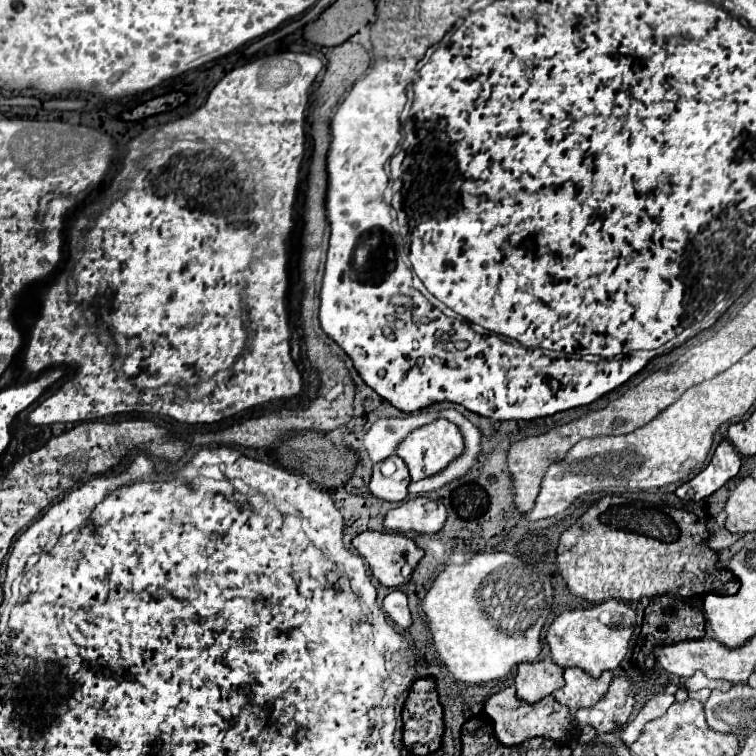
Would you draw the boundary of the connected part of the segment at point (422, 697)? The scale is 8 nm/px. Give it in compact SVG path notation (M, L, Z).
M433 677L417 679L403 707L403 743L413 755L429 755L441 747L443 709Z

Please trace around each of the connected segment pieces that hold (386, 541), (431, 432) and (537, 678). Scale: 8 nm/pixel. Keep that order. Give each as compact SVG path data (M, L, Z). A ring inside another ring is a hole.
M365 531L353 539L353 547L371 567L375 579L385 587L401 587L411 581L411 573L423 557L423 549L415 545L413 539L407 539L401 533L379 533L379 531Z
M437 419L425 427L419 427L413 433L409 433L403 439L403 443L397 447L397 455L407 463L411 479L419 481L419 479L437 475L441 469L447 469L451 465L451 461L461 457L463 449L465 449L463 435L457 429L457 425L453 425L451 421L445 421L445 419Z
M549 657L533 663L521 663L515 677L517 697L527 703L541 701L543 697L551 695L555 689L565 685L563 671L565 669Z

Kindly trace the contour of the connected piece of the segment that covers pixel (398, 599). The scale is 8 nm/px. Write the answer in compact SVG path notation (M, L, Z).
M393 591L385 597L383 601L383 609L387 611L387 615L403 629L407 629L413 619L411 619L411 613L409 613L409 605L407 605L407 595L403 591Z

